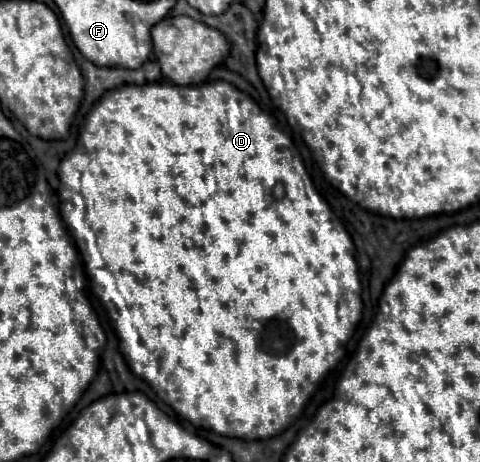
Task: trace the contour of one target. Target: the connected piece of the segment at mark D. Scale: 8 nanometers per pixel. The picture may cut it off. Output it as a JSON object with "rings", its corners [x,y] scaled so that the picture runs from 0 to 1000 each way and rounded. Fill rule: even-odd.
{"rings":[[[469,173],[427,177],[415,186],[306,177],[294,186],[256,182],[248,190],[223,195],[181,247],[156,325],[144,329],[123,359],[125,465],[177,567],[177,597],[185,606],[183,615],[190,615],[194,636],[202,636],[202,645],[215,654],[235,693],[248,732],[248,753],[269,797],[290,818],[306,823],[327,848],[327,857],[344,874],[352,874],[377,905],[394,909],[410,926],[431,926],[460,944],[544,952],[585,939],[623,900],[627,879],[640,870],[669,818],[715,775],[715,749],[731,732],[735,710],[752,688],[752,615],[744,597],[735,519],[715,494],[710,476],[694,463],[685,442],[665,429],[665,416],[656,411],[644,377],[627,368],[619,377],[619,364],[610,359],[615,342],[619,329],[610,320],[610,307],[594,286],[577,277],[573,255],[552,247],[515,203],[506,203],[485,182]],[[577,394],[585,394],[594,407],[594,424],[585,433],[569,424],[569,407]]]}

